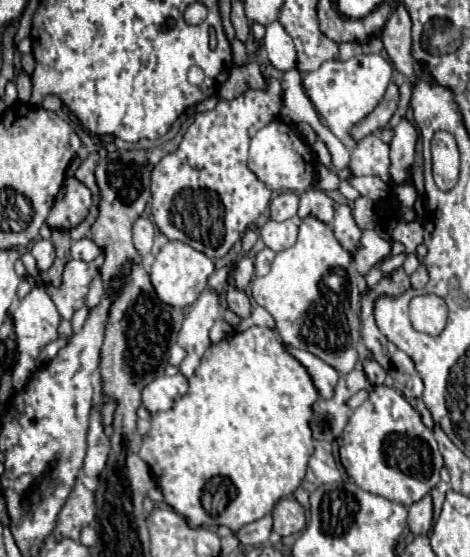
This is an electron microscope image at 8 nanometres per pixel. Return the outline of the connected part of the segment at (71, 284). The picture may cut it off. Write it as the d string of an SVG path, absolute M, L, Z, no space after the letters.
M100 254L94 262L84 260L70 260L62 274L60 288L48 286L48 294L56 304L60 316L72 316L78 308L84 306L84 298L88 294L88 286L92 278L98 274L100 264L104 262L104 254Z

